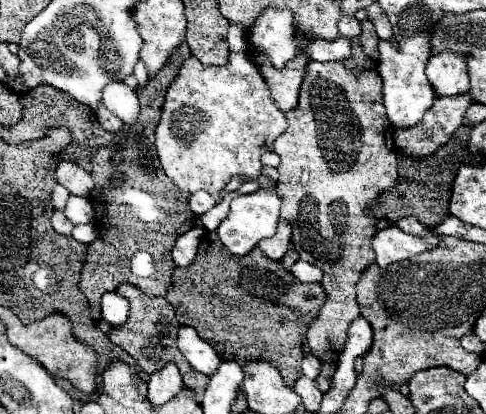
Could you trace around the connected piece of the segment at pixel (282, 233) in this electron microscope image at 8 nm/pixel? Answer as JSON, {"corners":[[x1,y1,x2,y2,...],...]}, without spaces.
{"corners":[[280,219,278,223,278,229,276,229,276,235,268,237,268,239,262,239,258,243,258,247,262,249,262,253,274,261,280,261,284,257,284,253,288,251,288,243,290,243,290,223]]}

